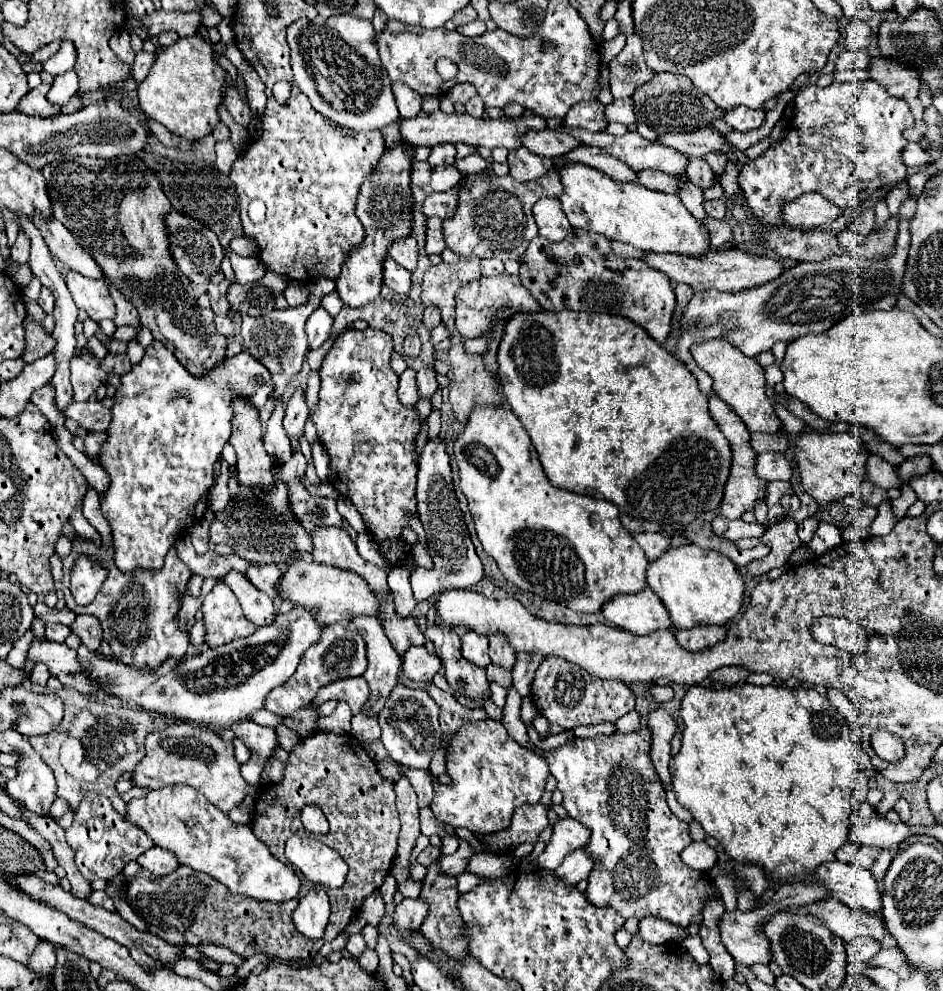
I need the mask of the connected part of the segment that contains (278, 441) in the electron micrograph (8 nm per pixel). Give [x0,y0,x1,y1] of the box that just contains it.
[265,398,291,464]

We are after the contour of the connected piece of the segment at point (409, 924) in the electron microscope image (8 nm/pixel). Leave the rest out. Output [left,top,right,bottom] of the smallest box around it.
[393,896,429,932]

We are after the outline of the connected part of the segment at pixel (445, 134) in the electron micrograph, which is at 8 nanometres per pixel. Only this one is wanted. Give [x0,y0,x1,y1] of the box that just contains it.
[401,110,547,150]

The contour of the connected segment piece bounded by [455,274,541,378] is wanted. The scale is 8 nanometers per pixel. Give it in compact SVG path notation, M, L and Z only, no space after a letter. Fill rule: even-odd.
M501 274L493 278L479 278L457 292L457 314L455 314L455 328L463 338L479 338L479 336L491 336L491 344L487 352L483 354L483 362L487 366L487 372L491 372L497 378L497 348L501 342L501 336L505 332L505 322L519 314L519 312L539 312L541 306L531 296L531 292L521 284L519 276ZM497 312L501 316L497 318Z

